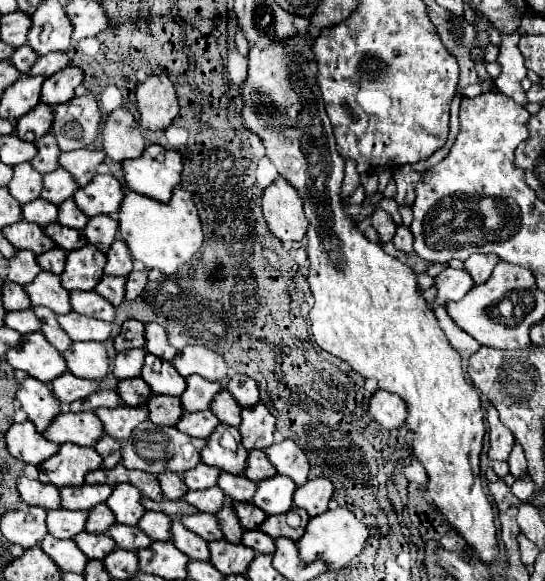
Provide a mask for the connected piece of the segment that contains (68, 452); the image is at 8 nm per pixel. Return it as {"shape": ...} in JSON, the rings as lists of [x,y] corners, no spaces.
{"shape":[[[61,444],[55,456],[37,466],[39,480],[57,488],[81,486],[85,474],[97,468],[101,468],[101,456],[93,448],[77,444]]]}

